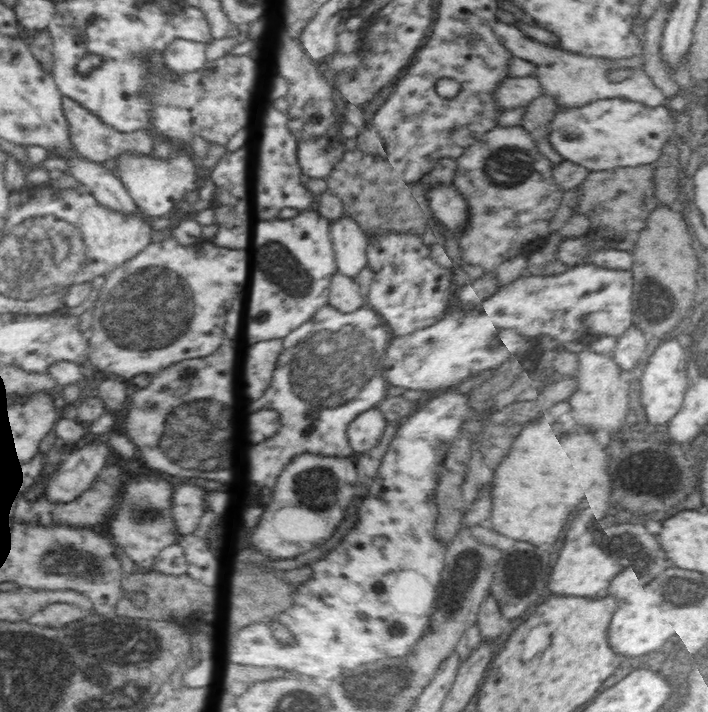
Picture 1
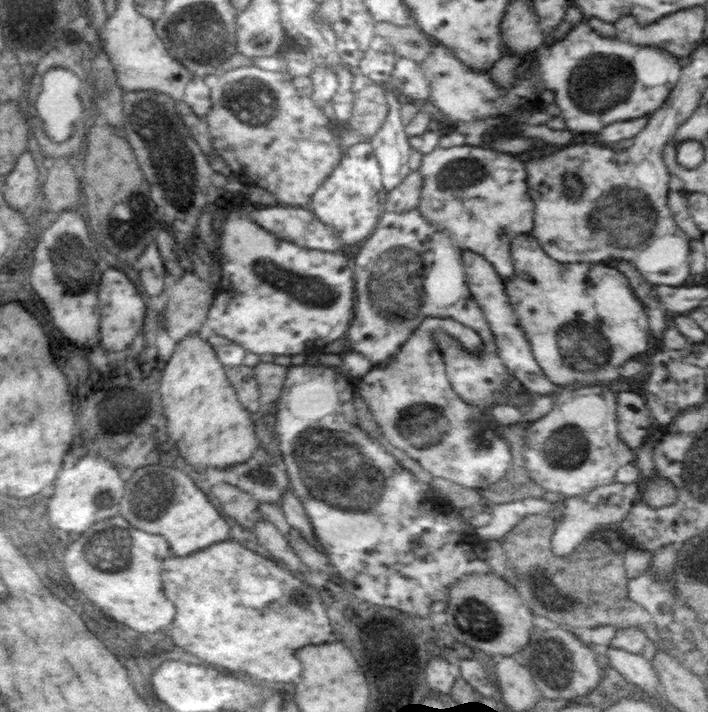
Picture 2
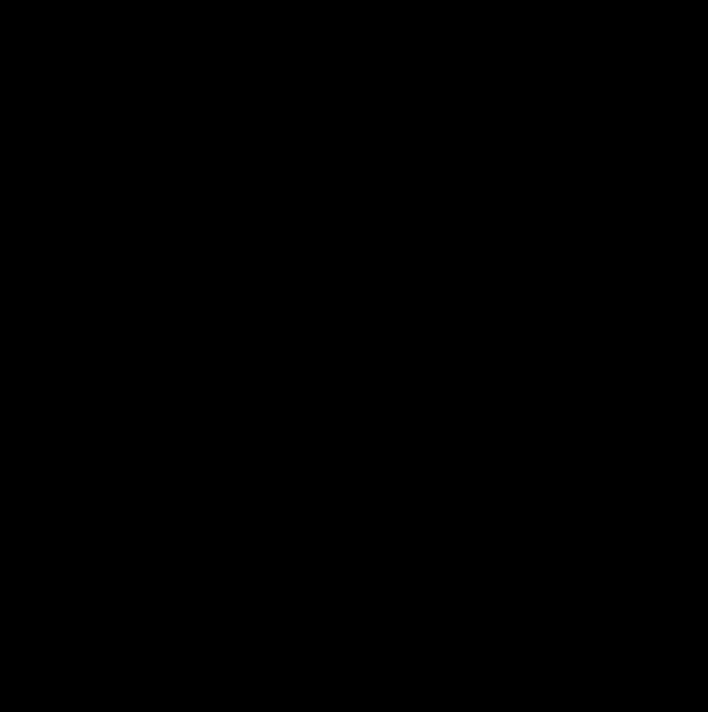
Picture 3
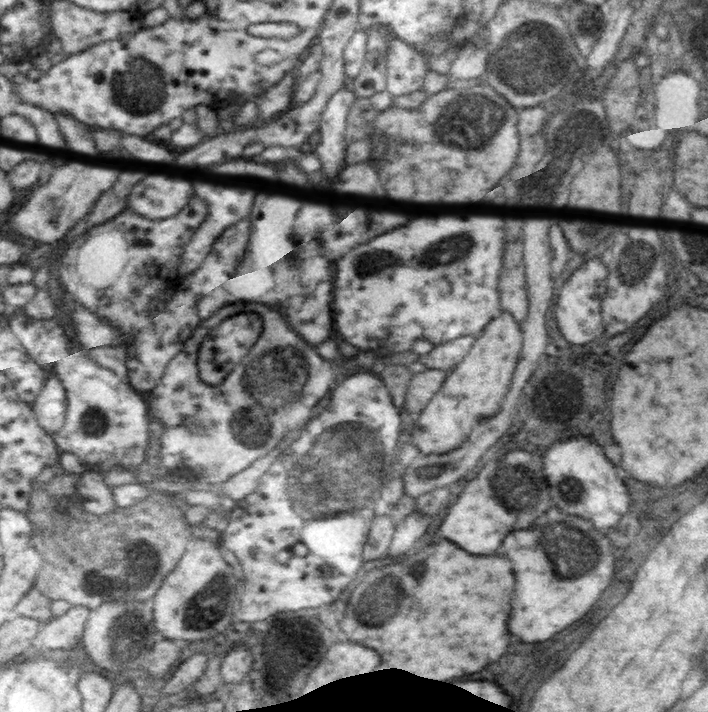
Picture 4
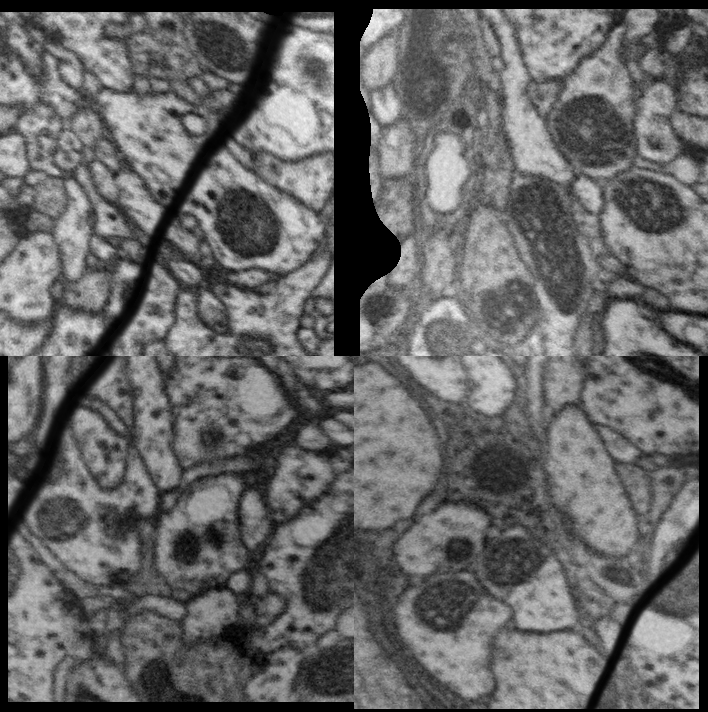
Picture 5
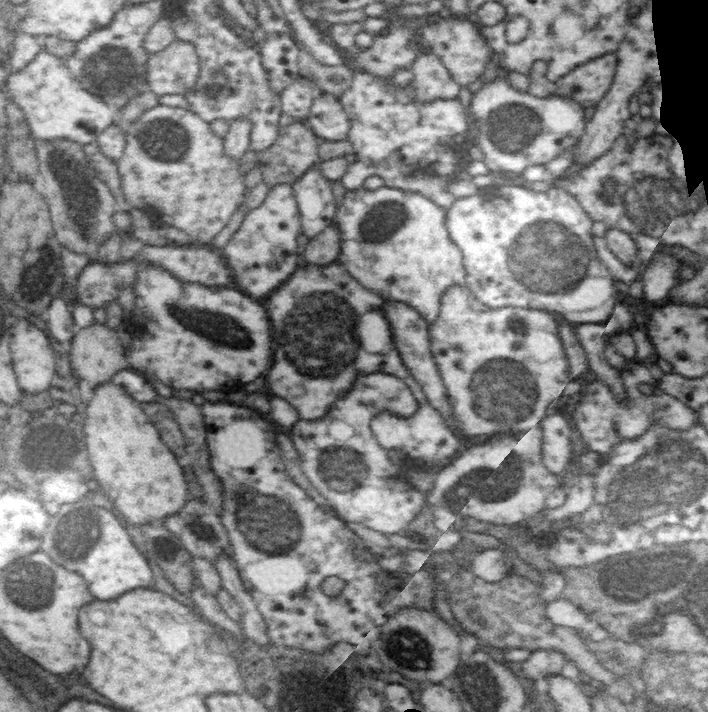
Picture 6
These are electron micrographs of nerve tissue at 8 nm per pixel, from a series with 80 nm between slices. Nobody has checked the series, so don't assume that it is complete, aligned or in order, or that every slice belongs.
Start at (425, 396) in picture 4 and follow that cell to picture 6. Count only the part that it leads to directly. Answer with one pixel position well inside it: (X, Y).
(162, 416)

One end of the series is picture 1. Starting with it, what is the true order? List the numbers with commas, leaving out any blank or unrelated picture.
1, 6, 2, 5, 4

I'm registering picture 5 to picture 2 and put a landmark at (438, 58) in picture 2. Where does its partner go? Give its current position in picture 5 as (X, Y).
(128, 166)

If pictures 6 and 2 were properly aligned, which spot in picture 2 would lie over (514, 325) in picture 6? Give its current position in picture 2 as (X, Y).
(586, 283)

